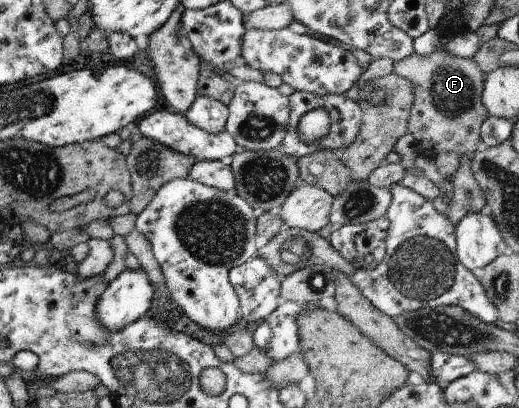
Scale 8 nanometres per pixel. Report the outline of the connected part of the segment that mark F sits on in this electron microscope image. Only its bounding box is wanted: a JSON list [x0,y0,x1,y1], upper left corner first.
[392,48,488,158]

